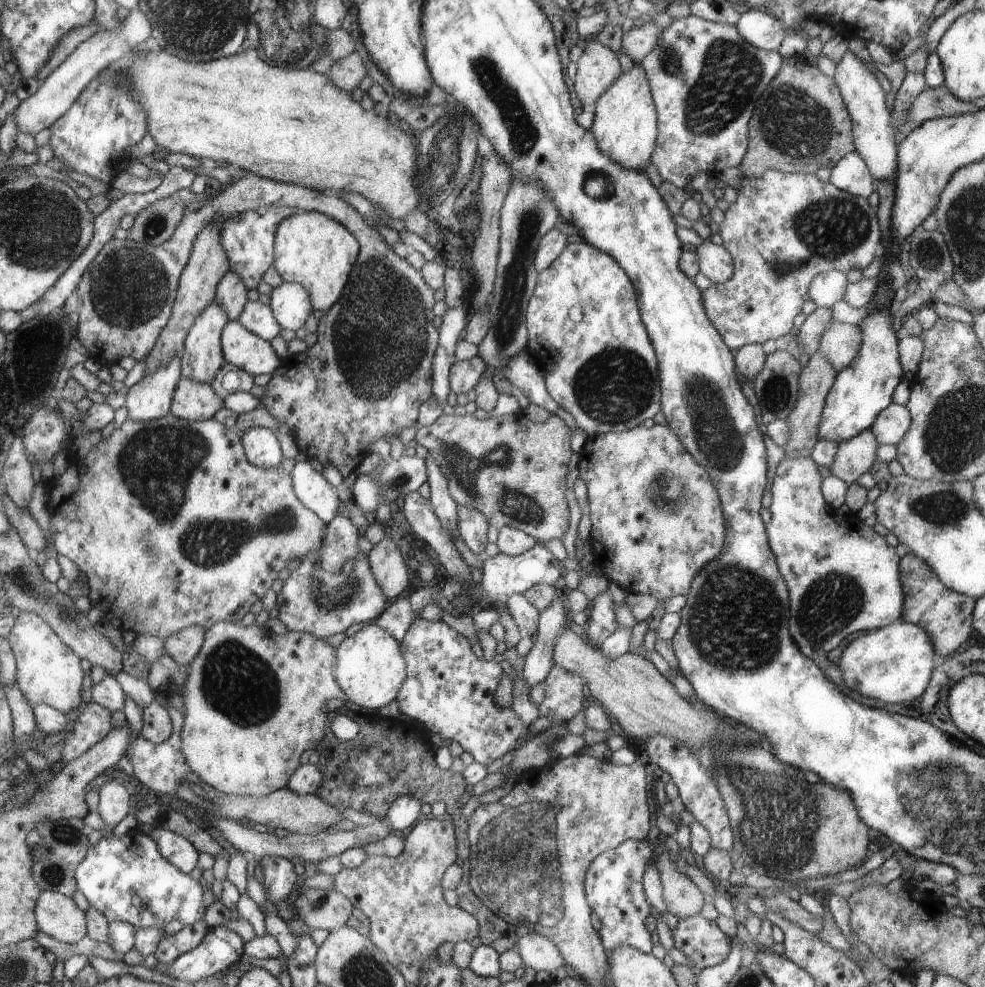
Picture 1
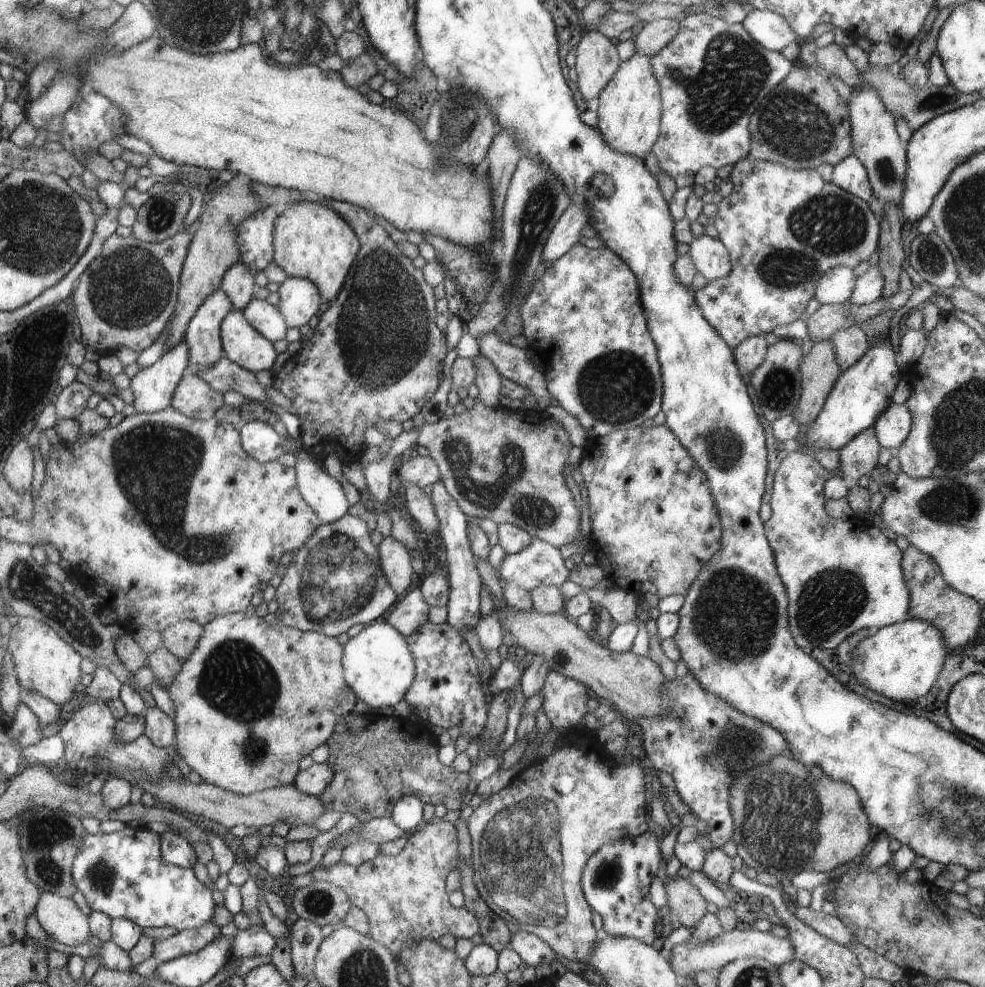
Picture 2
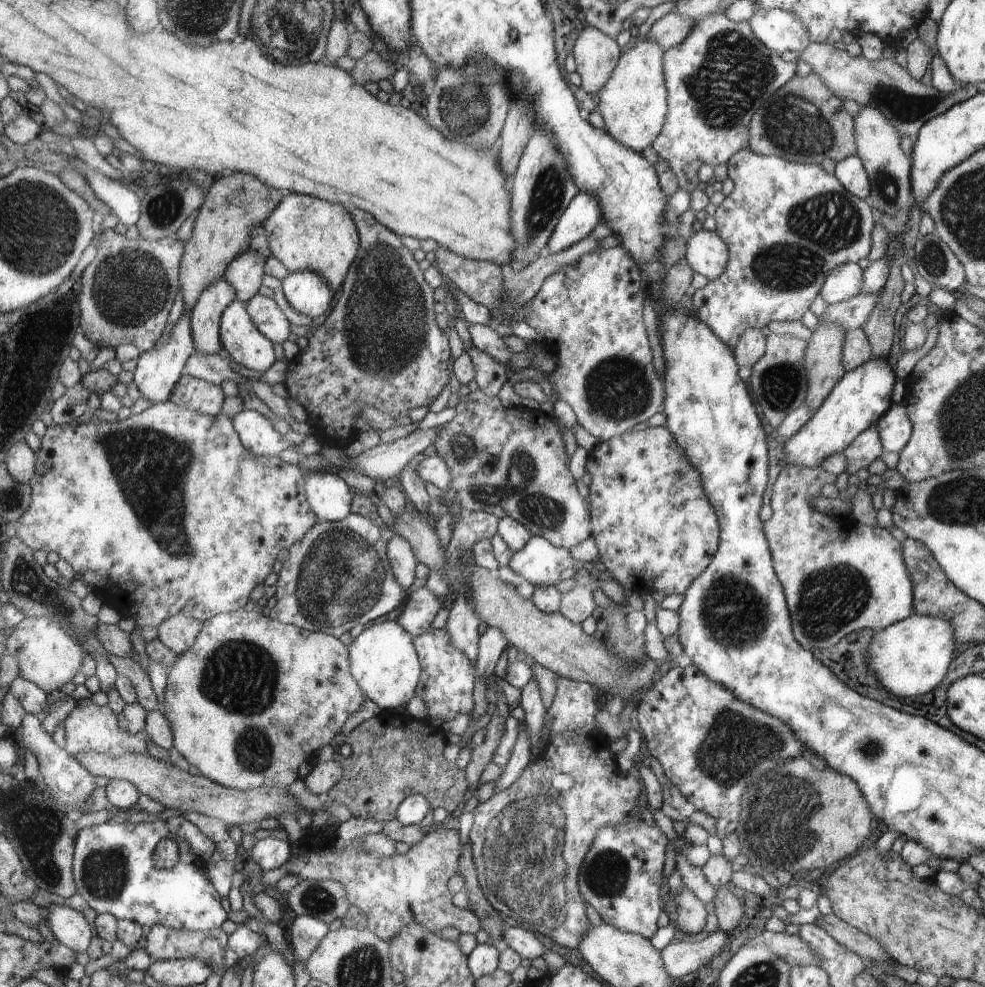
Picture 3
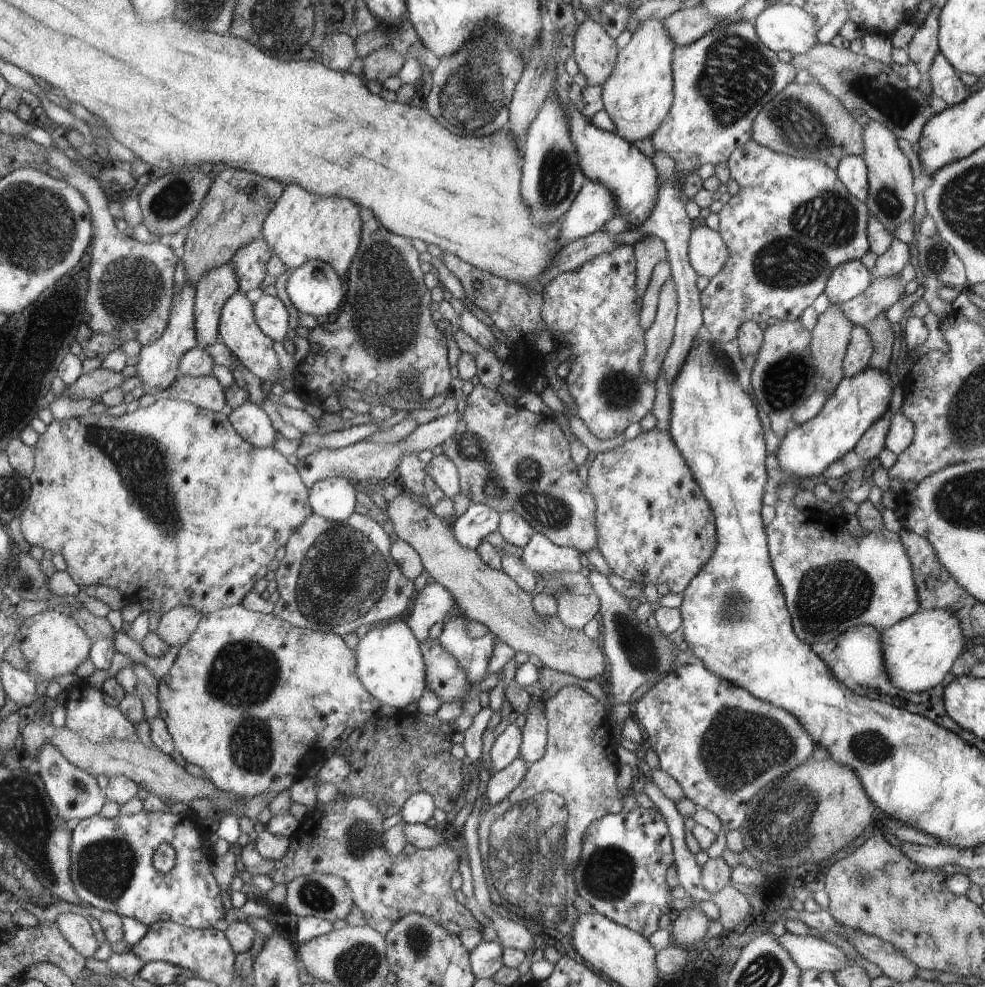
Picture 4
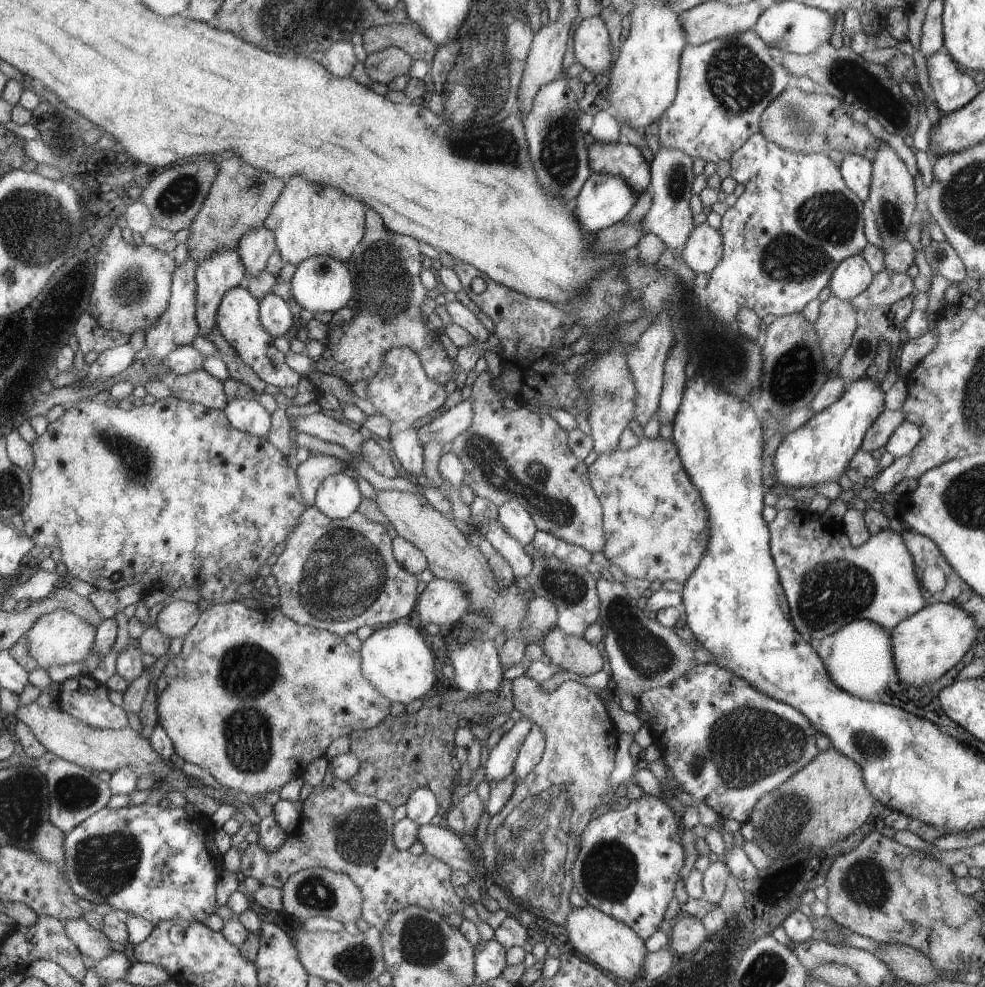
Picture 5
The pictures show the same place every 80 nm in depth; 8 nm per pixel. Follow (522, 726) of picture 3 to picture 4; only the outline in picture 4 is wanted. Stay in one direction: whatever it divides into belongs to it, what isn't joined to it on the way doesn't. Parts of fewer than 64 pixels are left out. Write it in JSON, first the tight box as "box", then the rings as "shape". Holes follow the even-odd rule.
{"box":[485,754,528,804],"shape":[[[519,754],[508,766],[489,778],[485,795],[488,797],[490,804],[496,804],[507,794],[510,794],[512,789],[520,784],[528,767],[524,757]]]}

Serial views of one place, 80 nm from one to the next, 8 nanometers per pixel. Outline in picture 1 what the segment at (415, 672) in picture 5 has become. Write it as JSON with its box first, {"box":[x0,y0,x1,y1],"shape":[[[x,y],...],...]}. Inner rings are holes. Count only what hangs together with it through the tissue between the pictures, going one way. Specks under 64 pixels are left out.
{"box":[334,622,408,709],"shape":[[[374,622],[365,623],[355,634],[347,636],[336,648],[336,654],[334,674],[340,688],[350,701],[365,709],[382,708],[392,702],[408,678],[408,662],[404,658],[401,643]]]}

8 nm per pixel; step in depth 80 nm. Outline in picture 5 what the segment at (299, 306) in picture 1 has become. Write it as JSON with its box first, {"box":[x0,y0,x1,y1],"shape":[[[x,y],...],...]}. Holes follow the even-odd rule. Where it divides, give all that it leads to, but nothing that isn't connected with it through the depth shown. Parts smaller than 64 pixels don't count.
{"box":[290,255,355,313],"shape":[[[319,255],[308,258],[296,268],[296,273],[290,280],[290,290],[294,300],[302,309],[312,313],[337,312],[347,306],[354,294],[355,279],[350,264],[332,256]]]}

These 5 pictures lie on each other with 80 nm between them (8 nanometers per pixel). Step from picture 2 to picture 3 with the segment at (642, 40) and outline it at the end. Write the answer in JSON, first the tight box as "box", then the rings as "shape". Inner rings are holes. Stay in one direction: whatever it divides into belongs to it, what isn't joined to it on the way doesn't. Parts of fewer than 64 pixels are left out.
{"box":[645,13,695,50],"shape":[[[668,13],[656,20],[645,38],[658,43],[664,50],[676,46],[695,26],[692,19]]]}

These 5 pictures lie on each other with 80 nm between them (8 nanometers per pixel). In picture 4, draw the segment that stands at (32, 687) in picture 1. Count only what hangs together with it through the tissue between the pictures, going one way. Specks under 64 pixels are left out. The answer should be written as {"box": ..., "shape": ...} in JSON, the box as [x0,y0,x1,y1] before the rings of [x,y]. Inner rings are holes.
{"box":[15,609,93,690],"shape":[[[46,609],[31,617],[26,617],[18,627],[15,642],[27,660],[29,672],[42,683],[46,690],[46,680],[58,678],[74,672],[89,658],[92,652],[93,639],[81,629],[72,617],[60,614],[58,611]]]}

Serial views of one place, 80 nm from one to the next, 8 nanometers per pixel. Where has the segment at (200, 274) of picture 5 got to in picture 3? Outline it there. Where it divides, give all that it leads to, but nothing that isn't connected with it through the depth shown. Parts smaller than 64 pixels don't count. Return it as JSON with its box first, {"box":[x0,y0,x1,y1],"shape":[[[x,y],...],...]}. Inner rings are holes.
{"box":[191,277,235,355],"shape":[[[224,277],[210,285],[197,305],[191,310],[191,328],[195,350],[203,355],[216,355],[221,346],[220,324],[222,313],[235,299],[233,286]]]}

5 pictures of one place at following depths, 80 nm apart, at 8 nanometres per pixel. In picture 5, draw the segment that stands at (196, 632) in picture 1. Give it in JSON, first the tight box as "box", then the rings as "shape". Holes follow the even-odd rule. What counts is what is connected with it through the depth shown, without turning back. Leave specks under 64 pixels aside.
{"box":[153,600,202,638],"shape":[[[174,600],[155,613],[153,624],[168,638],[185,638],[197,626],[202,612],[199,604]]]}

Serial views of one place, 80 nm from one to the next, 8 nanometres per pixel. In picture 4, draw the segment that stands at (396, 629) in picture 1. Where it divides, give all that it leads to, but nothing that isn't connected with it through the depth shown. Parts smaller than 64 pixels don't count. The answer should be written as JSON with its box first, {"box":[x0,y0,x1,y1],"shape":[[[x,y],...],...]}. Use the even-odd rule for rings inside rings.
{"box":[406,584,457,641],"shape":[[[426,584],[414,599],[413,609],[406,622],[420,641],[429,637],[429,630],[435,622],[448,620],[457,612],[456,599],[441,584]]]}

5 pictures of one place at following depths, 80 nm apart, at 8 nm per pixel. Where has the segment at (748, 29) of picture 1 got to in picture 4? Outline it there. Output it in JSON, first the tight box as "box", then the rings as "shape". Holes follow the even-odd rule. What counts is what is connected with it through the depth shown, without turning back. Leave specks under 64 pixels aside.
{"box":[752,4,817,54],"shape":[[[771,4],[752,23],[758,38],[775,53],[804,54],[817,43],[816,18],[792,4]]]}

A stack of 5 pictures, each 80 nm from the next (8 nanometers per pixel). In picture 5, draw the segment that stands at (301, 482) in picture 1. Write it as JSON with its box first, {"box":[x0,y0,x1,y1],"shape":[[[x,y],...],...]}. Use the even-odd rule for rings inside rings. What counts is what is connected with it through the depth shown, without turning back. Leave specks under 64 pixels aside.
{"box":[314,473,363,520],"shape":[[[352,473],[328,476],[316,492],[314,507],[333,520],[348,518],[357,512],[363,496]]]}

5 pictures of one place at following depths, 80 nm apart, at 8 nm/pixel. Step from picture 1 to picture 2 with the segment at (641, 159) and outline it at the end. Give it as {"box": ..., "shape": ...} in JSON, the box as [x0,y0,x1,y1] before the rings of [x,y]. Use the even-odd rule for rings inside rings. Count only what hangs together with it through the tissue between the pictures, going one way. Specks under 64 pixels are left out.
{"box":[595,53,662,161],"shape":[[[634,53],[630,60],[621,63],[614,79],[605,86],[595,103],[598,104],[597,129],[604,135],[604,139],[615,151],[633,156],[644,161],[644,156],[651,152],[660,134],[662,116],[662,99],[659,93],[658,80],[651,68],[651,57]]]}

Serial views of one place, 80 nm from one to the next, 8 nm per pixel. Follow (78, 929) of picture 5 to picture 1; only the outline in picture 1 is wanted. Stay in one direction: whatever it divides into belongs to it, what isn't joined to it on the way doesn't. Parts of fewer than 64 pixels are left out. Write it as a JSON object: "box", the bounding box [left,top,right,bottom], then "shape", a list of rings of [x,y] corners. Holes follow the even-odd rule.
{"box":[36,891,87,944],"shape":[[[42,891],[36,904],[37,927],[58,942],[70,944],[87,935],[85,912],[74,903],[72,897]]]}

